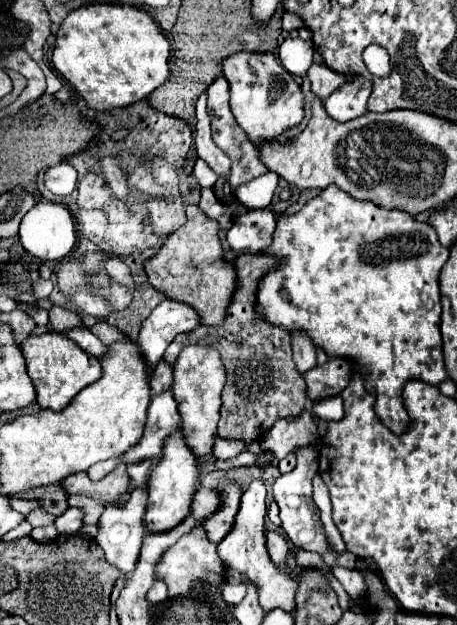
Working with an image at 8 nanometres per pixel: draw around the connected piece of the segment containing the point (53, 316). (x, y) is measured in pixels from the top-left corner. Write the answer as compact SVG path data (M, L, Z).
M52 307L50 309L50 327L52 327L52 331L68 331L68 329L82 327L82 321L76 311L68 311L64 307Z

